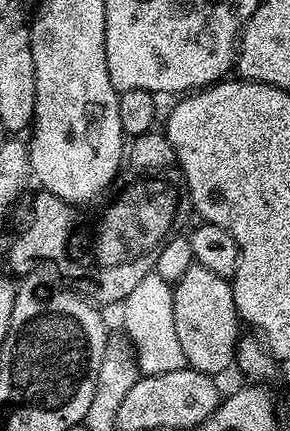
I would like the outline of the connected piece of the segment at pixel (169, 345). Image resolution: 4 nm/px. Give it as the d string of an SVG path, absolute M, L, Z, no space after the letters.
M152 272L122 301L123 332L131 343L140 375L165 374L183 369L187 365L181 342L178 341L177 326L174 325L173 292L174 289L168 281Z

